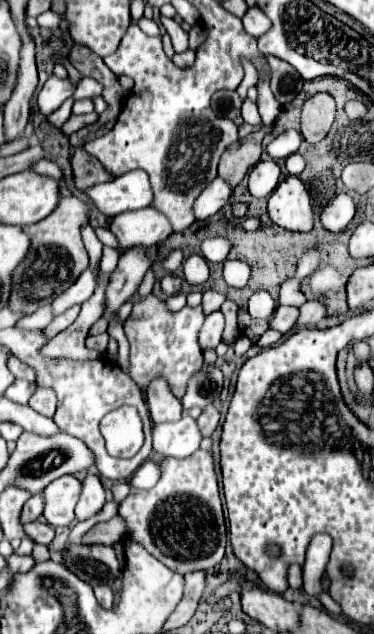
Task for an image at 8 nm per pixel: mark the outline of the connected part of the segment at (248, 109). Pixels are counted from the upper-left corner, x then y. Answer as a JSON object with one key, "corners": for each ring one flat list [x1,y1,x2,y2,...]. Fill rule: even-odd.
{"corners":[[249,98,243,102,243,120,251,126,261,126,261,116,259,116,259,110,257,110,257,104,253,104]]}

